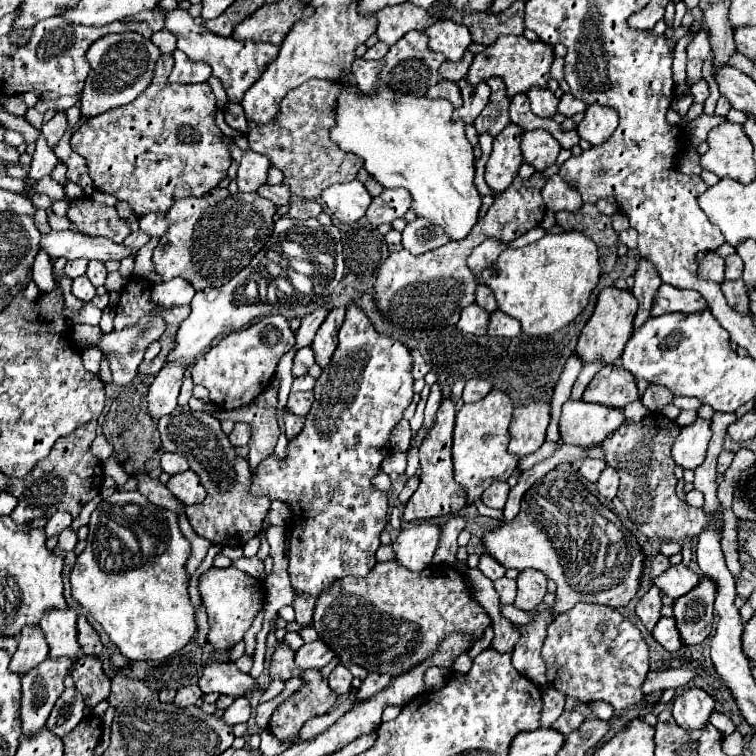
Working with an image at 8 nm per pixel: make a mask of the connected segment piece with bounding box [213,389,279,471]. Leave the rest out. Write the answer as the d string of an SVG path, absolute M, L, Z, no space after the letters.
M265 389L261 397L251 401L249 405L233 411L215 411L213 417L219 421L231 419L231 421L243 421L253 427L253 435L249 441L249 467L255 471L259 463L267 457L273 455L277 437L279 437L279 427L275 419L275 407L277 407L277 391L275 389Z

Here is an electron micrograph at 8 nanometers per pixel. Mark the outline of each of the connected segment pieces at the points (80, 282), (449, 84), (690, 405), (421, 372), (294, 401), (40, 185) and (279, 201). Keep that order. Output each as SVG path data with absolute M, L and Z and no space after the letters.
M83 275L83 277L77 277L77 279L73 279L73 289L71 289L71 293L79 299L79 301L91 301L93 297L95 297L95 287L91 285L91 281Z
M439 81L437 85L433 85L429 91L427 91L427 97L443 97L443 99L449 99L453 103L453 107L461 107L463 105L463 99L461 99L461 91L459 91L459 85L453 83L453 81Z
M675 397L673 405L677 405L679 409L693 409L693 411L697 411L701 407L701 401L695 399L695 397Z
M411 351L411 353L413 353L413 377L421 379L431 371L431 367L423 361L423 357L417 351Z
M309 391L309 393L291 393L289 401L287 401L287 409L293 415L305 417L311 409L311 403L313 403L313 391Z
M49 176L40 179L39 182L33 181L33 179L29 177L27 177L25 181L28 188L34 186L38 193L47 194L52 200L57 201L67 198L64 188Z
M265 183L265 185L261 185L261 187L257 189L257 193L259 193L261 197L273 201L277 207L279 207L279 205L287 205L287 203L289 203L289 197L291 197L289 187L287 187L285 183L279 183L279 185L267 185L267 183Z

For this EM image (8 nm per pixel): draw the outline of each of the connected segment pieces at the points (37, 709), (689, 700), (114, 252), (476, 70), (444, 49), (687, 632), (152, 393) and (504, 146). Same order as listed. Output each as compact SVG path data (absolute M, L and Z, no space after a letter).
M47 657L21 677L21 721L25 735L33 735L37 729L45 727L55 701L65 689L63 681L73 671L75 663L75 657Z
M689 687L675 697L671 711L679 727L683 729L705 729L709 715L715 707L715 699L699 687Z
M51 231L41 237L41 249L47 251L53 259L97 259L97 261L121 261L131 255L131 249L123 243L113 243L105 237L85 237L83 233L73 231Z
M501 35L493 45L489 45L483 53L477 53L469 73L467 81L469 83L481 83L487 81L489 77L503 77L507 85L507 97L513 97L517 93L525 93L529 87L547 87L549 83L549 69L553 63L553 47L543 41L529 41L523 35Z
M451 19L435 21L423 33L429 37L429 49L443 53L449 61L459 61L461 55L471 45L469 29Z
M703 577L701 585L697 585L693 593L675 601L673 617L683 645L703 643L711 633L715 593L717 589L713 589L713 581Z
M171 361L155 377L153 385L149 387L149 395L147 395L149 415L153 419L161 419L163 415L169 415L177 407L177 395L181 389L185 369L187 369L185 365Z
M509 123L493 141L493 153L485 167L485 181L495 195L503 193L517 177L519 165L523 163L519 139L521 129Z

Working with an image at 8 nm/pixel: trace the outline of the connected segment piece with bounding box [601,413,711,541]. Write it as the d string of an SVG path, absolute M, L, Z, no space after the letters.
M649 413L639 423L623 421L623 425L609 433L607 439L601 443L605 463L611 465L621 477L617 497L625 503L635 527L651 539L693 539L697 537L697 533L701 533L701 529L705 529L707 521L711 519L705 517L701 509L695 509L681 501L675 493L675 465L669 453L679 431L681 427L677 425L677 421L667 419L663 413Z

